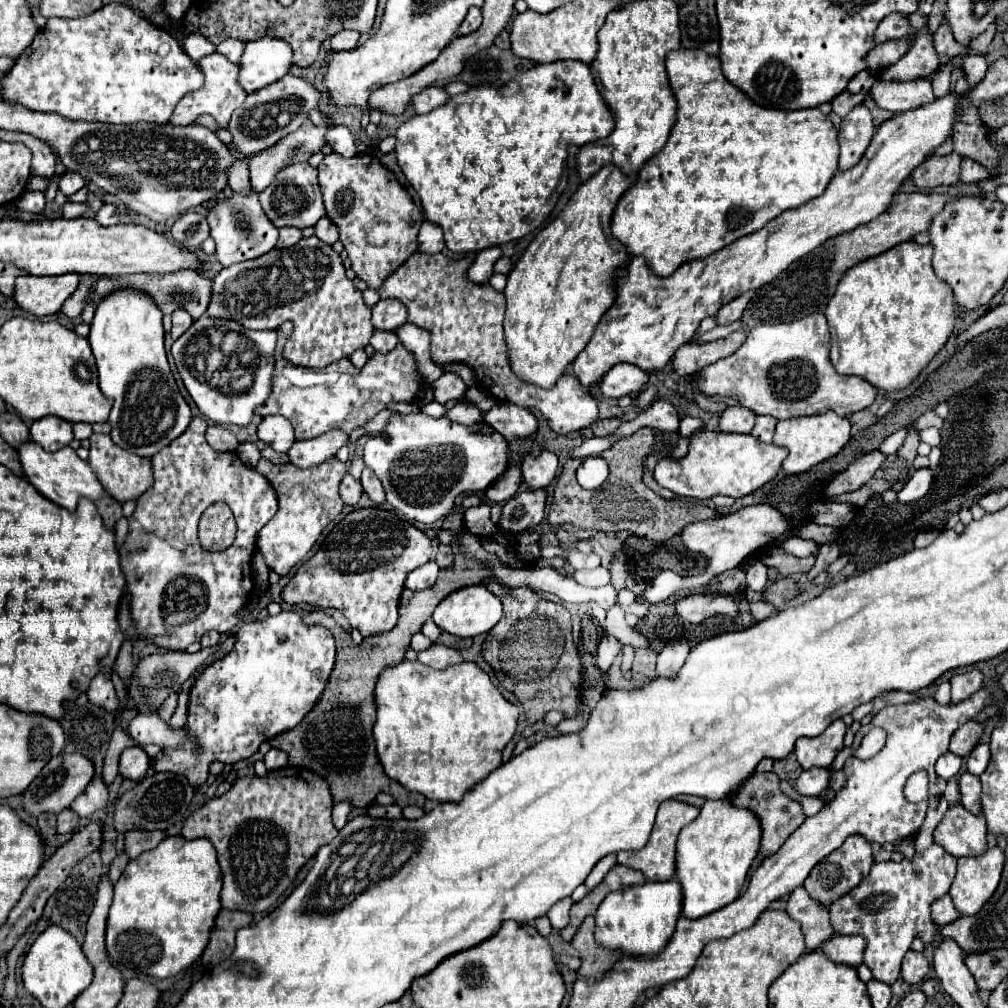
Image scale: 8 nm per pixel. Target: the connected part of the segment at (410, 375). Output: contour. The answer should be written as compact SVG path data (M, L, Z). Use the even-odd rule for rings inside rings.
M284 322L276 330L278 342L274 350L274 386L270 398L266 398L266 402L254 412L258 416L280 414L288 418L294 426L296 440L308 440L334 428L340 428L350 434L354 428L366 424L376 412L386 408L390 402L412 402L418 396L420 374L412 354L402 344L398 344L388 354L376 352L360 372L352 368L346 358L334 362L334 366L328 366L326 370L308 370L302 366L294 366L282 358L282 346L290 338L290 332L292 322Z

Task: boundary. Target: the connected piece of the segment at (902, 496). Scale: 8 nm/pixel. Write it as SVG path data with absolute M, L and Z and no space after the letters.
M926 468L916 470L908 478L904 488L898 492L898 500L900 502L916 502L930 490L930 484L932 484L932 472L926 470Z

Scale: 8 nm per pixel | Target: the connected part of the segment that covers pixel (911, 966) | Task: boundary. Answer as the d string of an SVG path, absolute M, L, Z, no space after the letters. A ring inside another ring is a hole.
M908 950L908 954L904 956L904 962L902 962L902 978L904 978L904 982L908 982L910 986L920 984L926 978L928 970L930 970L930 964L928 964L926 956Z

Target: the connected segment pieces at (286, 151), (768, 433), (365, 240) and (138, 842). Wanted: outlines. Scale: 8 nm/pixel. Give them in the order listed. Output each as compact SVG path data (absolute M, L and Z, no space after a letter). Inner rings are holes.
M308 120L294 134L282 138L282 142L276 142L268 150L252 156L248 168L254 192L262 192L264 188L268 188L282 166L306 162L314 152L322 150L326 144L326 132L328 126L314 126Z
M756 416L756 424L752 428L752 436L758 438L760 442L772 442L774 430L776 430L776 418L770 416Z
M340 154L324 156L318 166L318 184L326 214L340 228L340 240L348 250L352 270L370 288L378 290L382 282L418 250L418 216L422 224L422 212L418 212L412 196L396 176L370 154L354 158L344 158Z
M132 830L124 836L124 852L130 860L140 856L142 852L148 852L158 846L158 842L164 838L164 832L148 832L148 830Z

